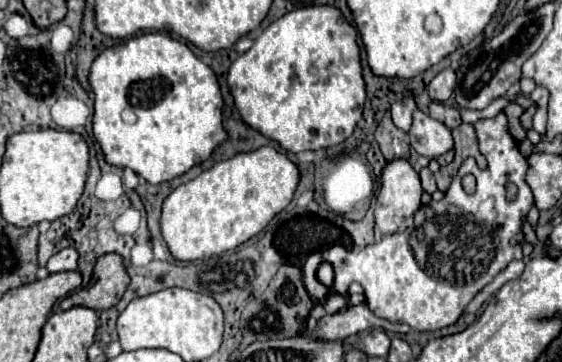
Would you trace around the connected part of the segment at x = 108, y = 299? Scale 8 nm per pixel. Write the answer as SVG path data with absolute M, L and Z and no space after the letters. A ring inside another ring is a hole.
M106 253L96 261L88 287L66 297L60 303L60 307L70 309L70 307L80 305L80 307L88 307L94 311L110 309L122 299L128 287L128 281L130 277L126 273L126 265L122 257L116 253Z

